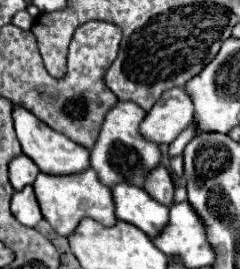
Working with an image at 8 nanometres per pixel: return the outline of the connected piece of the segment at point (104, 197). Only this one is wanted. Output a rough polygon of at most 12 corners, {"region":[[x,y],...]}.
{"region":[[41,172],[33,190],[43,218],[71,236],[81,218],[117,222],[97,172]]}

